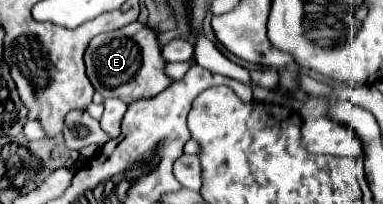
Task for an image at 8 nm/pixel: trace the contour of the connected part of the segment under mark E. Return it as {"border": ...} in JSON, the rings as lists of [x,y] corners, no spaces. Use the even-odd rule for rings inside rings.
{"border":[[[139,21],[111,33],[97,35],[85,51],[85,65],[89,81],[93,83],[95,91],[101,93],[105,99],[115,97],[131,103],[135,99],[155,97],[173,83],[173,79],[165,75],[167,61],[161,55],[157,31],[149,25],[141,25]]]}

